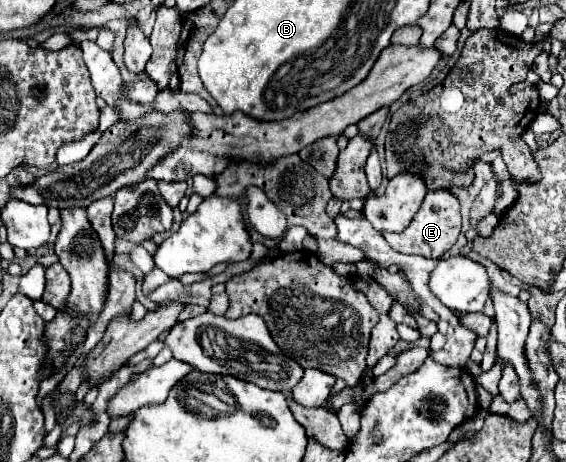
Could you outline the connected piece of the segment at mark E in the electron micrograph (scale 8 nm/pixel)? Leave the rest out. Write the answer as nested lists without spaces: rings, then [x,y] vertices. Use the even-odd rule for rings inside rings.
[[[441,190],[441,192],[429,192],[425,196],[421,208],[417,210],[415,218],[411,220],[411,224],[407,226],[405,232],[401,232],[401,234],[383,234],[383,236],[389,242],[389,246],[393,250],[401,252],[401,254],[417,254],[417,256],[439,260],[457,242],[459,232],[461,232],[459,202],[457,202],[455,194]]]

